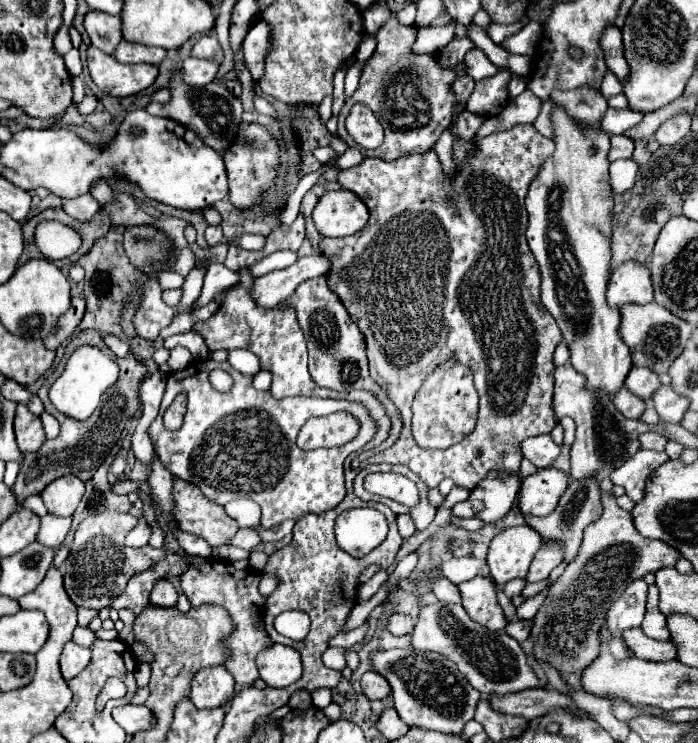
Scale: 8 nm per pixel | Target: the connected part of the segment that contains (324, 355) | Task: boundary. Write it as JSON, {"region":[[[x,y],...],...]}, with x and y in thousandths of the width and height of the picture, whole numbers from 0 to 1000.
{"region":[[[467,371],[438,377],[436,382],[430,382],[424,388],[424,393],[410,406],[424,415],[427,433],[430,433],[430,439],[436,444],[438,458],[441,458],[441,479],[444,479],[441,498],[444,498],[447,511],[456,520],[473,522],[473,525],[481,525],[481,528],[501,528],[507,522],[524,522],[524,525],[536,528],[544,536],[544,541],[550,544],[553,555],[562,560],[562,581],[559,581],[556,590],[543,602],[532,606],[532,608],[521,608],[521,611],[516,611],[513,616],[504,619],[504,630],[510,633],[516,622],[521,622],[524,616],[542,611],[539,607],[544,610],[559,603],[570,592],[573,579],[576,579],[576,560],[567,557],[567,546],[559,541],[559,533],[556,533],[553,522],[544,520],[542,514],[536,514],[530,509],[521,452],[519,452],[513,436],[501,428],[499,417],[487,406],[487,401],[470,388],[470,374]]]}

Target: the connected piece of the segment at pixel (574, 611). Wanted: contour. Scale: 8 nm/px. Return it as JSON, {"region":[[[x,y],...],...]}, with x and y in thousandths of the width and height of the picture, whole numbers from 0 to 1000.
{"region":[[[862,665],[862,681],[865,692],[837,713],[837,727],[822,756],[785,791],[779,813],[762,834],[759,859],[765,864],[765,886],[785,891],[802,907],[834,907],[860,883],[860,843],[868,840],[877,810],[894,799],[903,783],[951,762],[966,762],[974,751],[974,743],[963,735],[917,721],[908,711],[905,692],[891,686],[880,668]]]}

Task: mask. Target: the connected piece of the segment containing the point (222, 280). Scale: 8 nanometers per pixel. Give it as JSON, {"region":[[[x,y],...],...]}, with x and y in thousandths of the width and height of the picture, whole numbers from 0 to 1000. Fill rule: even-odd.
{"region":[[[312,353],[301,355],[292,385],[289,385],[289,396],[281,404],[275,417],[284,417],[287,412],[295,412],[298,406],[304,406],[309,401],[309,396],[318,393],[318,388],[330,388],[330,382],[335,382],[338,377],[341,377],[338,369],[332,363],[327,363],[321,355],[312,355]]]}

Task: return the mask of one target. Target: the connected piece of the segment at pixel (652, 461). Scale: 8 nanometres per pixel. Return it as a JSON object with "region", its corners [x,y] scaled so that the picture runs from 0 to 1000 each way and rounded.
{"region":[[[914,606],[908,614],[903,614],[888,630],[880,630],[874,638],[877,651],[894,654],[897,665],[917,676],[923,670],[923,651],[931,635],[937,635],[943,627],[948,627],[957,619],[954,608],[934,608],[934,606]]]}

